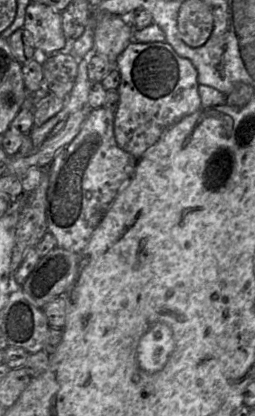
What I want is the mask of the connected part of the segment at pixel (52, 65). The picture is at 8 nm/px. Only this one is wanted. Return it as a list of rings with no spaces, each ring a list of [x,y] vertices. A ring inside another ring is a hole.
[[[56,53],[42,64],[43,78],[47,89],[60,98],[71,93],[77,76],[78,59],[70,53]]]

